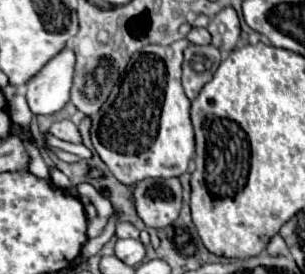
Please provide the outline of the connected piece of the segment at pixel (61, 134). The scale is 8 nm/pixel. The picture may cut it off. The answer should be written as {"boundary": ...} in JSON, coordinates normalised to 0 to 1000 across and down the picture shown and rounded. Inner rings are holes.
{"boundary":[[[193,438],[193,445],[174,445],[161,482],[200,511],[220,511],[220,518],[239,518],[239,526],[259,526],[266,518],[266,496],[259,496],[259,474],[252,460],[233,445],[233,438]]]}

